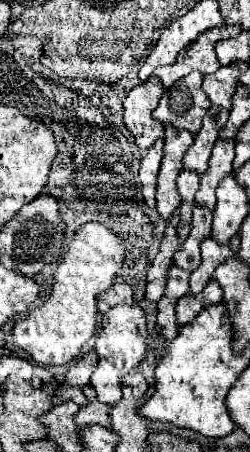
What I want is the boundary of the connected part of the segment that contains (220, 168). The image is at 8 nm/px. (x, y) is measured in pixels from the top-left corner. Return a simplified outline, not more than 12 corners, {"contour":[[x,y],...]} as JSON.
{"contour":[[216,140],[196,204],[214,208],[214,190],[232,172],[234,140]]}

